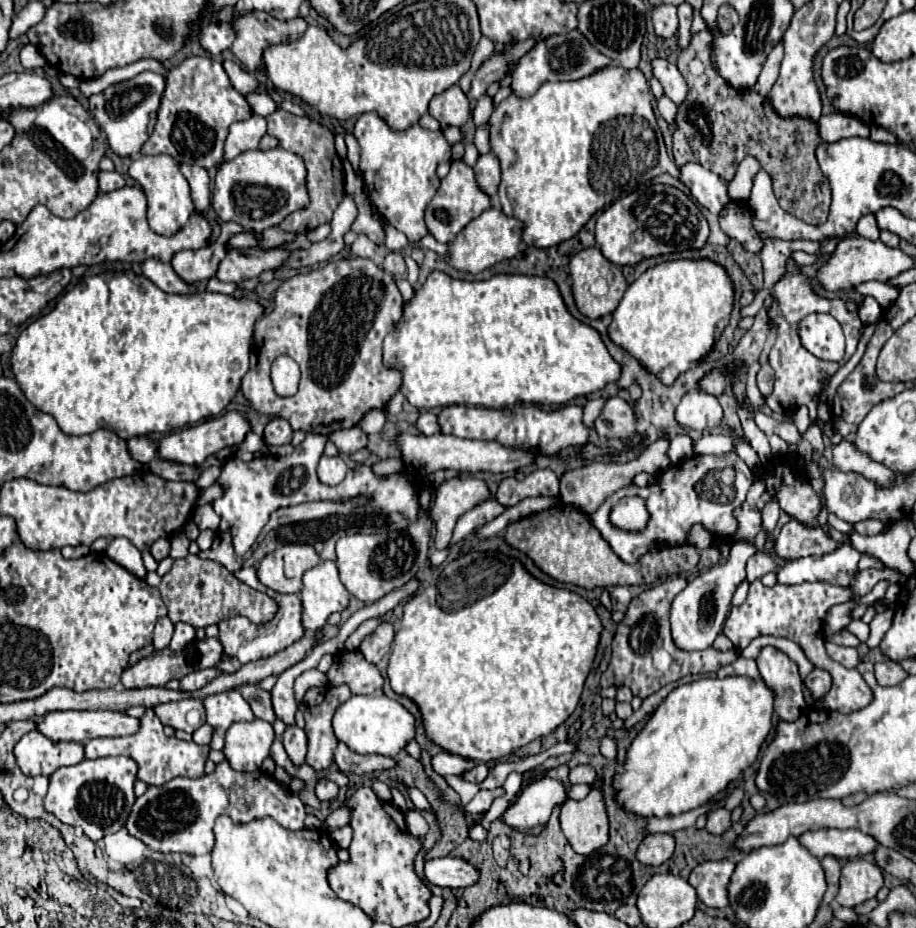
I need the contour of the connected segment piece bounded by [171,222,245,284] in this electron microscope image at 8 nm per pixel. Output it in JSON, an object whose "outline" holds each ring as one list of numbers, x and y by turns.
{"outline":[[227,222,221,228,221,236,217,242,209,244,207,248,195,250,195,252,177,252,171,260,173,270,177,272,177,276,187,282,201,282,201,280,209,280,215,276,215,268,221,262,221,252,227,252,227,240,229,236,243,232,245,228,241,224,235,222]]}

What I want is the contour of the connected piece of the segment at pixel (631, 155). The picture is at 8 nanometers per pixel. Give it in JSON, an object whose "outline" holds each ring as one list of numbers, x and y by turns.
{"outline":[[605,66,581,80,573,80,573,82,545,82,533,96,529,98,517,98,517,96,509,96,507,100,503,100,499,104,497,110,493,110,491,114,491,150,497,154,499,162,501,162,501,172,503,172,503,178,501,178,501,186,499,186,499,200,501,200,501,206,503,206,503,212,507,216,515,216,517,220,523,222,523,242,525,244,533,244,537,248,551,248,559,242,565,242,569,238,573,238,585,224,587,220,601,208,609,206,611,202,635,192,635,188,643,182,649,182,653,180,655,176,659,174,671,174,677,178,677,166,669,160,667,156,667,148,665,148,665,142,663,142,663,136,661,136,661,130,657,126,657,120,655,120,655,114,653,114,653,94,651,94,651,88,643,76,641,70,625,70,625,68,619,68,619,66]]}

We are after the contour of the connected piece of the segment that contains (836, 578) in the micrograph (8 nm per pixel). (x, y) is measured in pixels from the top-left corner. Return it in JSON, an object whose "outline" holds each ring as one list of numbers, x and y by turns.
{"outline":[[843,544,831,554,809,556,799,560,789,560,777,572,779,584,801,584,801,582,829,582,839,586,849,586,857,574,857,562,861,552,851,544]]}

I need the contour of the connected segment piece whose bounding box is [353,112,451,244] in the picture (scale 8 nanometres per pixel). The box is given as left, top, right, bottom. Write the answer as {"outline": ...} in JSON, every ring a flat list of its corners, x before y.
{"outline":[[377,112,361,114,355,122,353,136,361,146,359,168,365,170,363,180,367,196,387,224,403,232,411,244,417,244,427,236,423,212,439,190,439,162,451,158,449,142,443,138,441,130,425,130,419,124,413,124,407,130,393,130]]}

